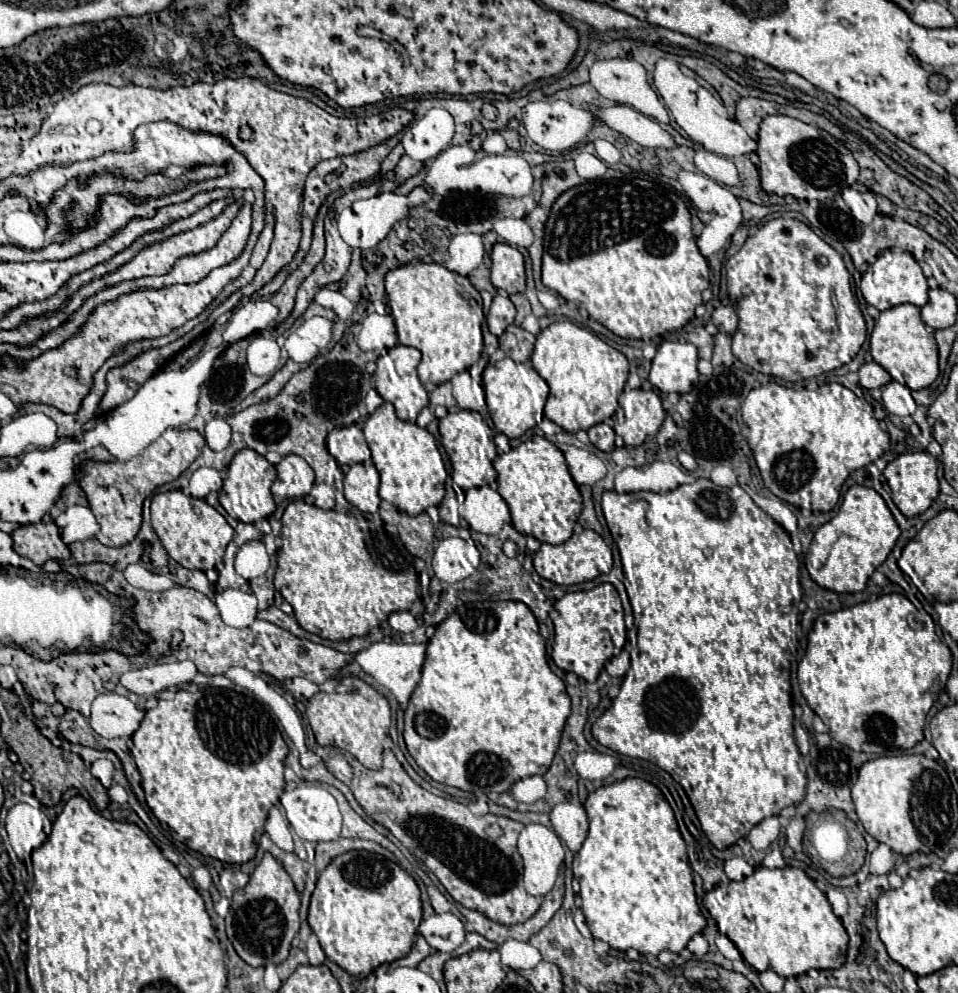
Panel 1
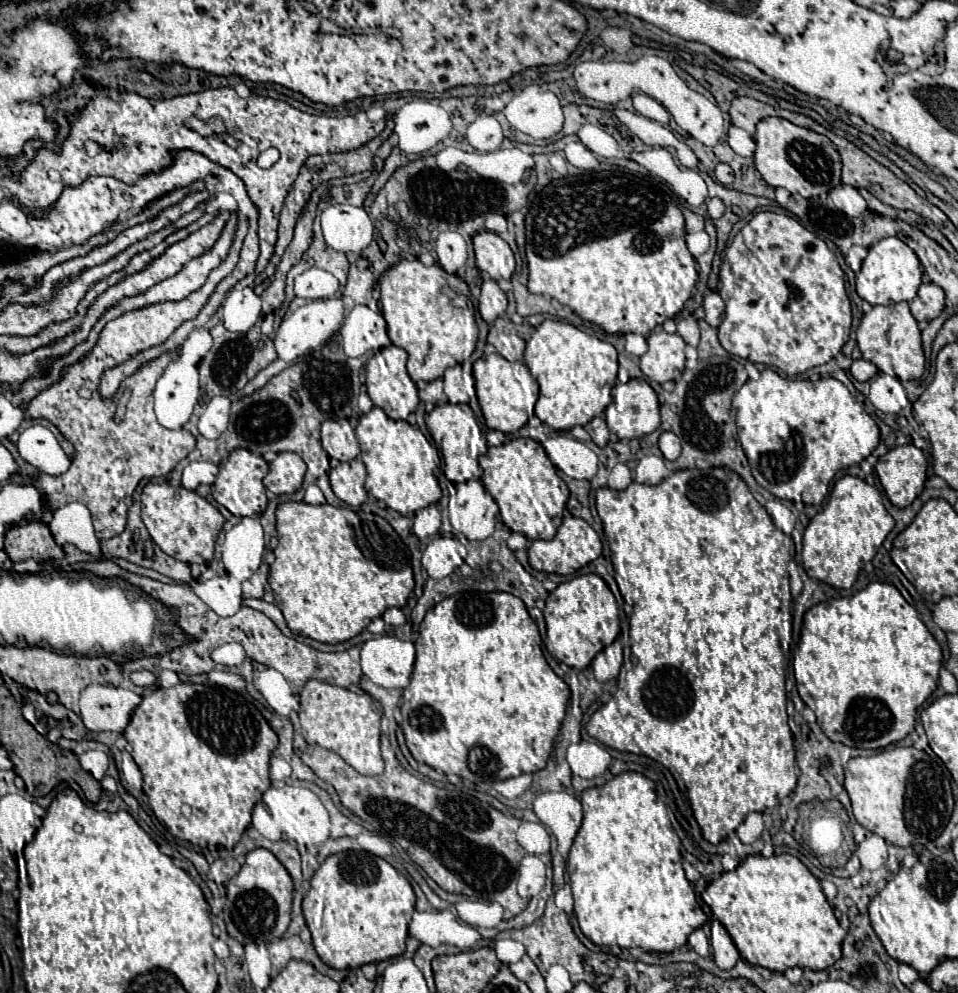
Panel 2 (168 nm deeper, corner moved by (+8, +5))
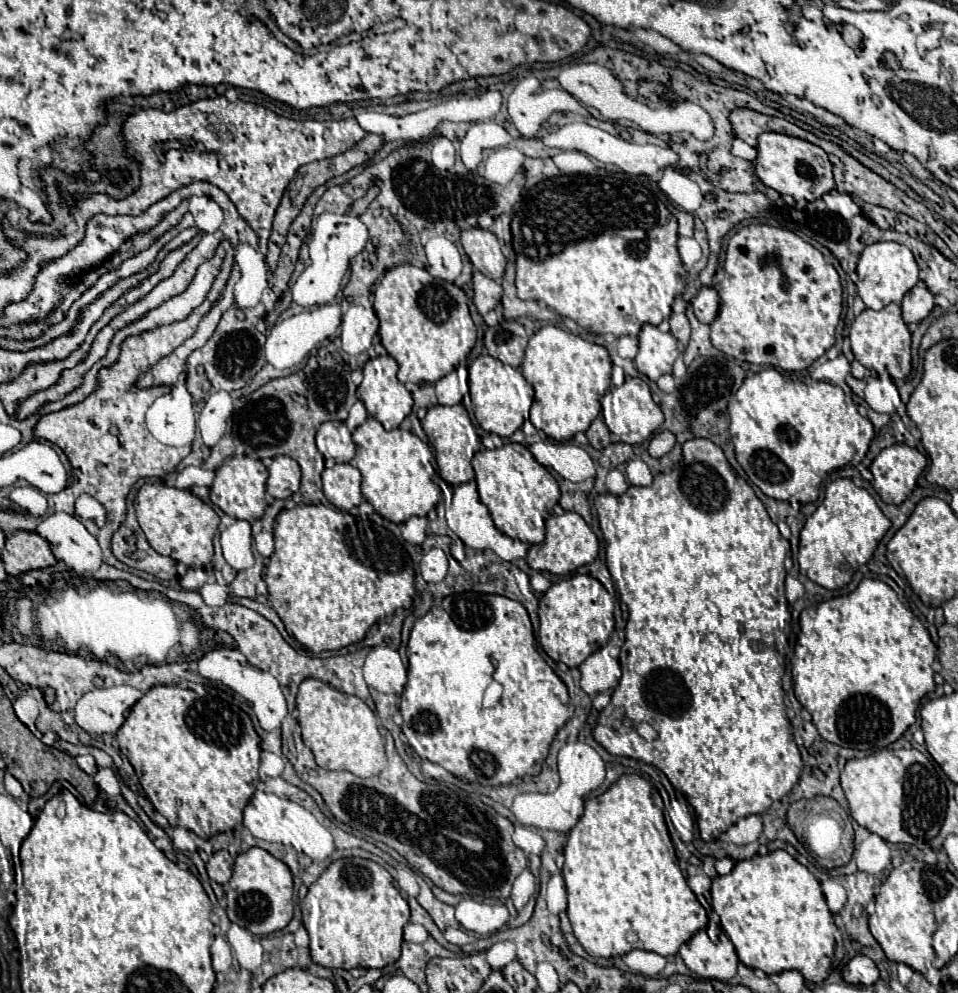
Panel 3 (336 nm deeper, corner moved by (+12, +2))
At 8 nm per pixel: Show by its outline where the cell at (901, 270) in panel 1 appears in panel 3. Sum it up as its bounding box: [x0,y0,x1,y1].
[858,241,918,311]

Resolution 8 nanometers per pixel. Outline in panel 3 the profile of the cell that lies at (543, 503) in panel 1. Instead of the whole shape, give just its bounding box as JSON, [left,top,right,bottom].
[472,443,560,545]

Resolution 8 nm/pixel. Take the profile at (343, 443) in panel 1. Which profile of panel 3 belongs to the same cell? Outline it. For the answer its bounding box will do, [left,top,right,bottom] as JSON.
[316,421,356,463]

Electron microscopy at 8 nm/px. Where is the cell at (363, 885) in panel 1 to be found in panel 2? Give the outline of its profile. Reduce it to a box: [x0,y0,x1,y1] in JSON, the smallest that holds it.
[302,852,414,970]

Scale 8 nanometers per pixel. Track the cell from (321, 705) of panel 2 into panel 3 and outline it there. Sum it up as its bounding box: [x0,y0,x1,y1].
[296,679,386,777]

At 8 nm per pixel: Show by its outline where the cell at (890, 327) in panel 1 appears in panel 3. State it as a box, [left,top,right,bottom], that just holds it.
[848,303,912,379]

